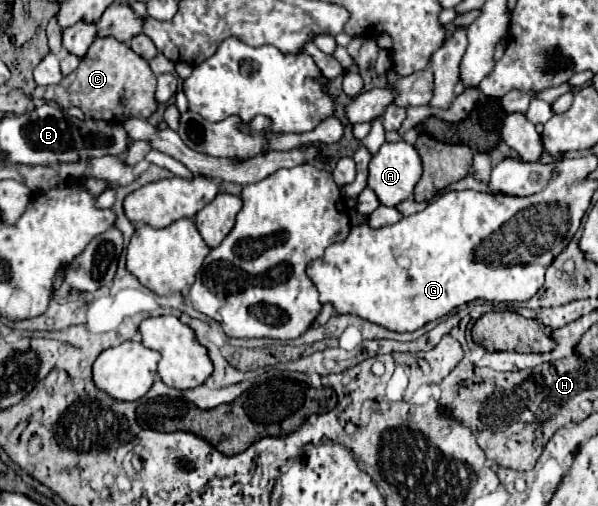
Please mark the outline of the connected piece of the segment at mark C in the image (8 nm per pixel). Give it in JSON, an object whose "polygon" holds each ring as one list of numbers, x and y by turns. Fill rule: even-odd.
{"polygon":[[98,37,88,53,84,55,84,59,80,61,78,69,72,71,68,77,64,77,58,85,54,87,36,87,32,97,42,97,42,99,54,99,54,103,58,103,60,107,68,109,72,107,80,107,82,113,88,119,104,119,104,121,120,121,124,115,136,115,138,119,148,119,154,111,156,111,156,99,154,99,154,91,156,91,156,77,150,69,150,65,136,55,126,43,116,41,114,37]]}

